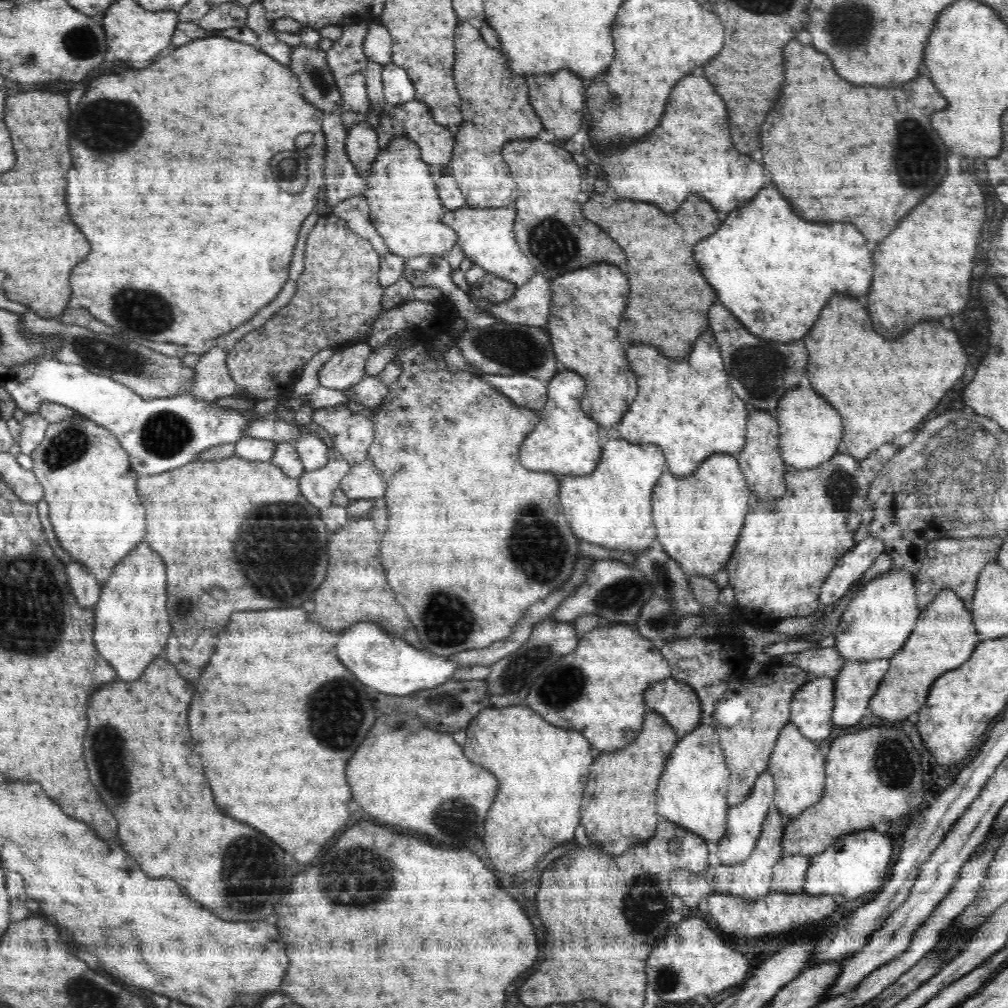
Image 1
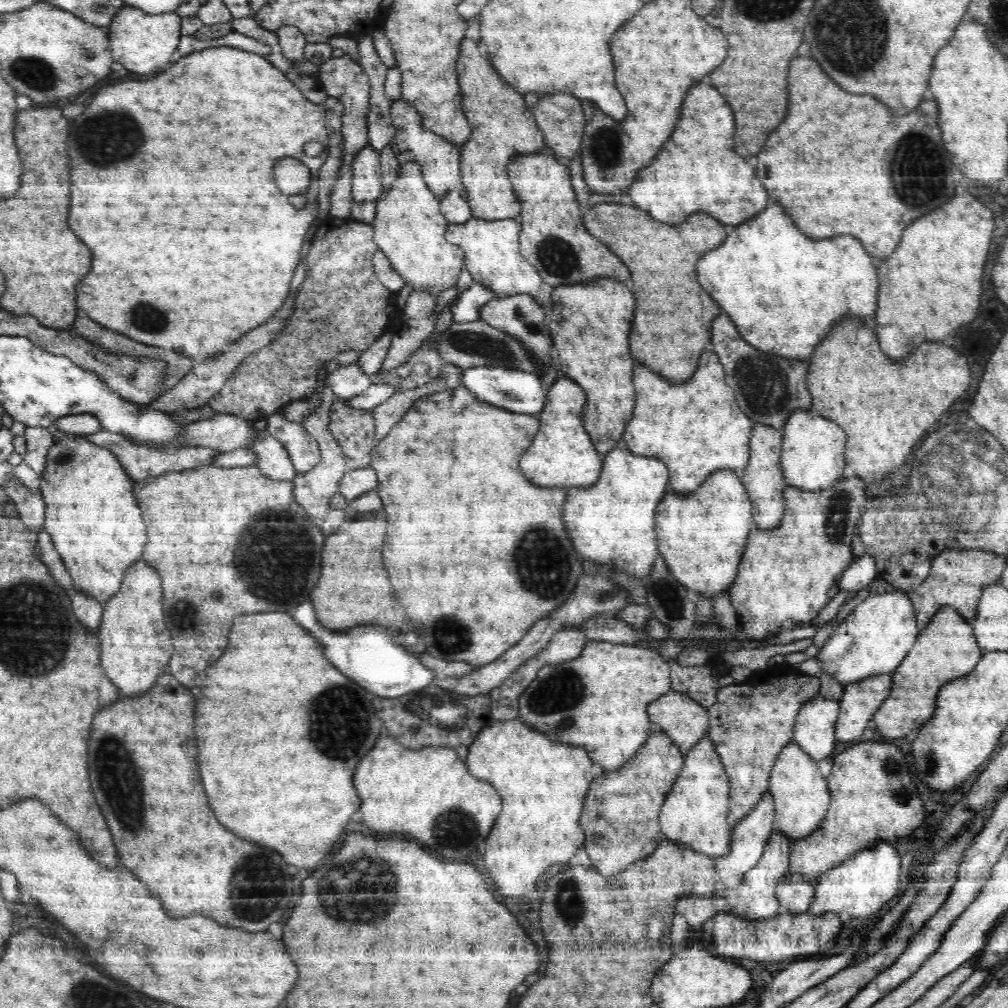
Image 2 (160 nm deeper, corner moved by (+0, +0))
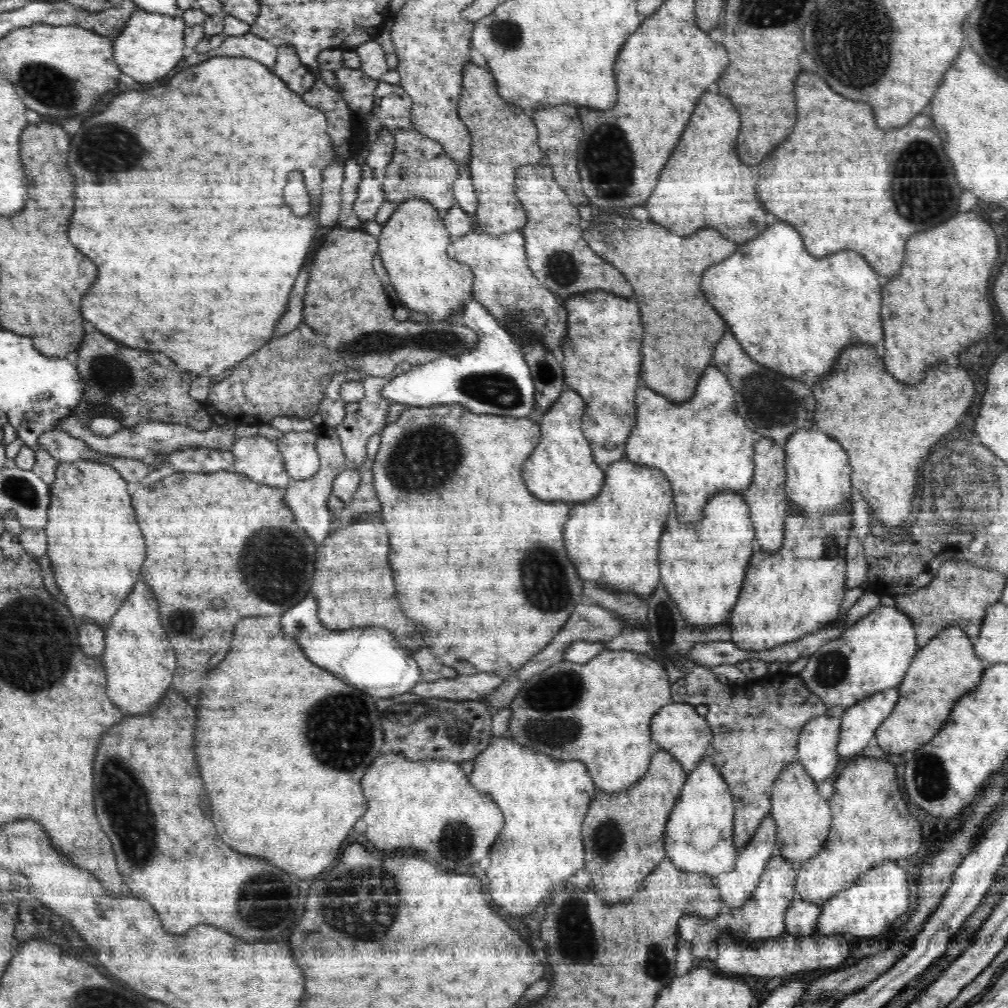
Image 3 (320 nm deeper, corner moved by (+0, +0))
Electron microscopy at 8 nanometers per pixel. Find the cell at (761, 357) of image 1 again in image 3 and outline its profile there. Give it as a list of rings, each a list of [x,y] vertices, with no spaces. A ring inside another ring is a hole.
[[[729,329],[718,340],[712,362],[727,376],[735,392],[738,414],[745,419],[746,426],[755,432],[757,438],[765,436],[785,447],[794,430],[815,426],[814,413],[817,402],[810,388],[806,384],[796,382],[794,378],[780,376],[772,372],[770,367],[754,362]]]

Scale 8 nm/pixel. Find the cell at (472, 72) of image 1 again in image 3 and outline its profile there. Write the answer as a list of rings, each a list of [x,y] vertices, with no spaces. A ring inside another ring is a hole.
[[[468,64],[464,68],[464,84],[462,84],[458,115],[462,123],[469,128],[470,137],[473,140],[471,142],[470,164],[466,172],[472,180],[478,199],[475,215],[479,228],[490,235],[498,235],[504,231],[522,231],[527,218],[515,193],[515,171],[527,163],[545,162],[545,152],[540,147],[538,130],[534,120],[526,110],[510,105],[510,102],[501,97],[497,89],[497,79],[489,70],[486,72],[474,64]]]

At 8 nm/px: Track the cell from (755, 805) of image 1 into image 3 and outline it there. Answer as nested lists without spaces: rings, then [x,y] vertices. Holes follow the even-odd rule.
[[[772,814],[762,818],[762,822],[755,828],[754,835],[749,841],[737,852],[737,858],[733,870],[723,872],[714,878],[714,883],[718,887],[723,904],[728,908],[739,907],[746,903],[750,898],[751,892],[758,886],[759,876],[766,869],[767,860],[770,859],[776,851],[777,826]]]

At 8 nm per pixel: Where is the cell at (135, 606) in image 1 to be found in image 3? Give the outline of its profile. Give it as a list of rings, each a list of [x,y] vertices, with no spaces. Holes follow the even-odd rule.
[[[138,582],[132,594],[126,598],[118,614],[112,618],[110,628],[105,629],[104,670],[108,678],[110,698],[118,702],[118,708],[126,714],[142,714],[151,711],[162,698],[162,690],[172,684],[177,657],[168,642],[169,638],[160,626],[158,604],[150,588]]]

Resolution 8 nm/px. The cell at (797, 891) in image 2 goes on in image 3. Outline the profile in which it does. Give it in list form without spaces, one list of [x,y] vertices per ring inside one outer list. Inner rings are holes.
[[[795,897],[785,914],[784,932],[792,936],[812,936],[817,930],[819,906]]]

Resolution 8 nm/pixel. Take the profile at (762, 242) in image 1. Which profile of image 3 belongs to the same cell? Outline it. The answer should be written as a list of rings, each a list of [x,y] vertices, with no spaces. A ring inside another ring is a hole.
[[[776,222],[774,226],[760,231],[759,234],[758,238],[752,237],[744,242],[744,246],[738,252],[734,250],[726,258],[706,268],[706,272],[702,276],[702,292],[706,294],[706,300],[718,310],[718,314],[722,314],[729,332],[737,338],[737,341],[744,347],[745,353],[754,362],[761,363],[766,367],[774,366],[774,370],[782,370],[782,374],[794,374],[794,378],[802,378],[802,382],[810,382],[810,386],[814,386],[814,382],[818,382],[818,378],[822,378],[822,374],[826,374],[826,370],[830,370],[830,362],[834,362],[834,354],[838,354],[838,350],[842,350],[842,346],[846,346],[846,342],[874,342],[874,346],[882,342],[882,322],[880,322],[882,286],[878,282],[876,272],[868,266],[868,262],[860,254],[848,250],[848,252],[838,252],[838,254],[818,260],[806,252],[800,234],[786,222]]]

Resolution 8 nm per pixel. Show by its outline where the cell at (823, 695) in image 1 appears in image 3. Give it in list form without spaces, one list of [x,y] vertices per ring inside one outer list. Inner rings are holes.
[[[827,714],[816,715],[804,723],[803,730],[798,738],[798,752],[796,752],[796,760],[805,767],[810,778],[814,778],[821,785],[828,778],[835,776],[834,770],[840,762],[840,756],[837,753],[839,740],[839,731],[841,730],[841,719],[828,716]]]

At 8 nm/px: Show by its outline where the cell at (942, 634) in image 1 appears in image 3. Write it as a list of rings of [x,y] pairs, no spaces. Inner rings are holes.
[[[957,624],[944,628],[920,648],[911,660],[910,669],[898,686],[898,702],[883,719],[875,735],[876,744],[887,754],[904,754],[917,750],[922,742],[930,742],[948,720],[951,706],[960,695],[977,685],[988,666],[990,664],[978,658],[972,638],[962,628]]]

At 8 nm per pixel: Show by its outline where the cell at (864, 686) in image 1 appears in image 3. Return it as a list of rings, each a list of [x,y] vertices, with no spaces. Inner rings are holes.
[[[887,687],[847,707],[840,718],[839,756],[852,758],[862,754],[864,748],[874,740],[883,719],[894,710],[898,698],[898,689]]]

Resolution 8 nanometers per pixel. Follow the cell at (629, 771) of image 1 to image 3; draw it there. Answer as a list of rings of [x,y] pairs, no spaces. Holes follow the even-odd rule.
[[[658,746],[655,748],[656,751],[651,755],[650,766],[642,778],[636,779],[630,787],[620,791],[608,793],[600,790],[590,800],[582,830],[582,838],[586,838],[586,870],[592,874],[592,882],[594,886],[598,886],[598,894],[602,894],[606,902],[618,902],[618,898],[622,900],[631,898],[630,894],[634,894],[643,879],[655,870],[665,856],[663,832],[666,830],[671,808],[682,792],[687,773],[681,762],[678,762],[669,751]]]

